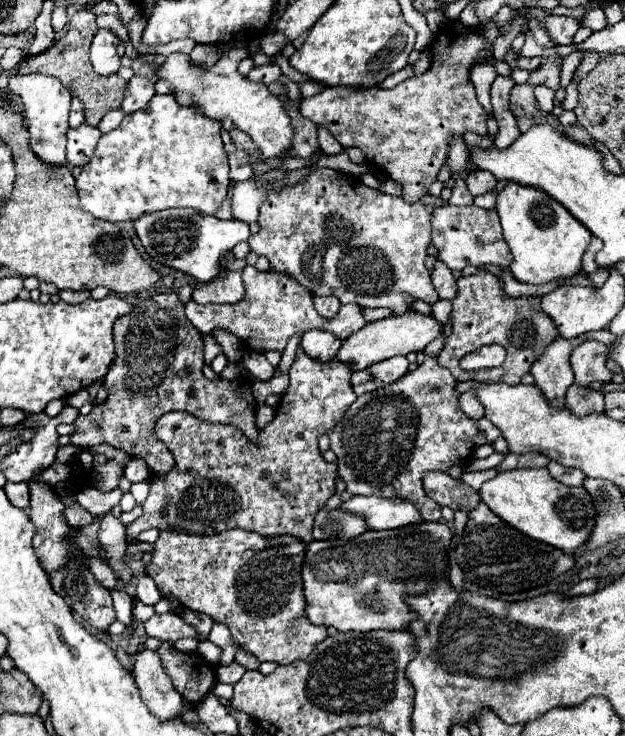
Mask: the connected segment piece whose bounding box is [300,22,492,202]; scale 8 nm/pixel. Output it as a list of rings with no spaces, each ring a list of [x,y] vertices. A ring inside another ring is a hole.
[[[450,22],[436,34],[430,52],[432,64],[416,80],[406,80],[390,90],[326,88],[300,104],[300,112],[308,120],[328,128],[344,148],[360,148],[370,164],[400,182],[406,202],[418,202],[426,194],[448,158],[448,144],[454,136],[464,136],[466,132],[488,134],[486,112],[470,80],[472,66],[492,56],[492,46],[484,40],[480,28]]]

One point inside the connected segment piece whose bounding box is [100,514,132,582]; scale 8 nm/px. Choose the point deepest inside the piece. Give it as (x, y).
(112, 539)

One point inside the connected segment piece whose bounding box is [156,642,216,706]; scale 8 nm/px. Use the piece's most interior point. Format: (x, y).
(192, 676)

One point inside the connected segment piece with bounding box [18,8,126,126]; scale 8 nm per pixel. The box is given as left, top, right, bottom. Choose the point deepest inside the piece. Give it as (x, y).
(67, 59)

